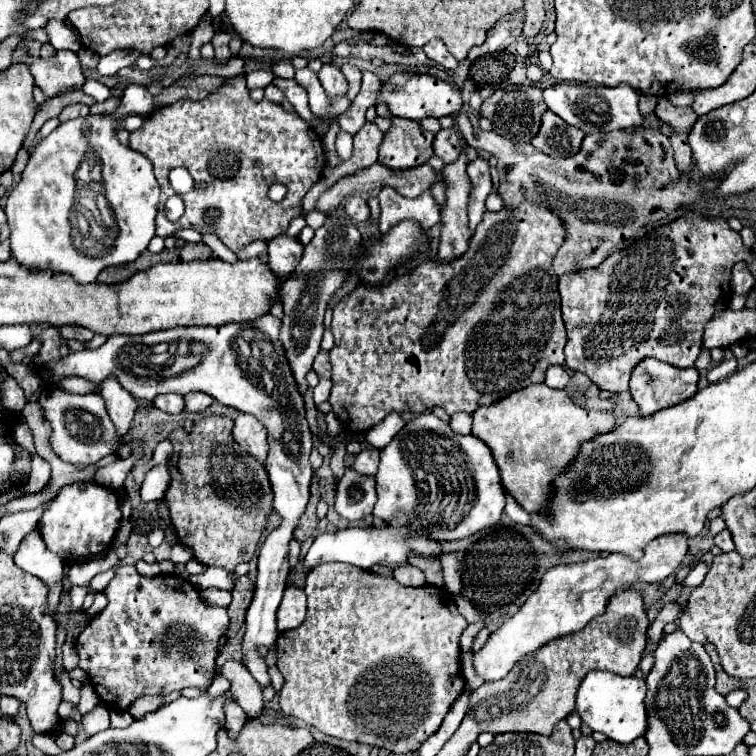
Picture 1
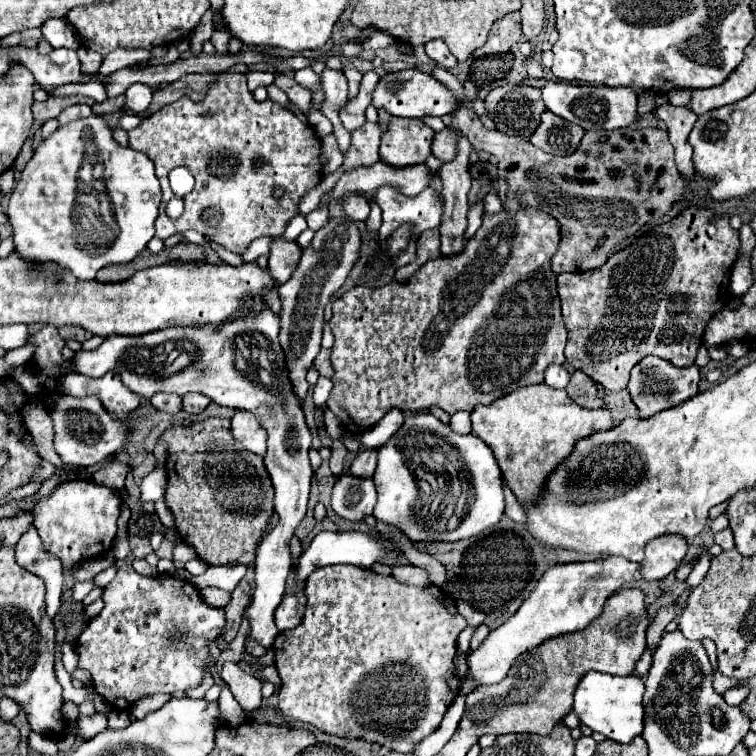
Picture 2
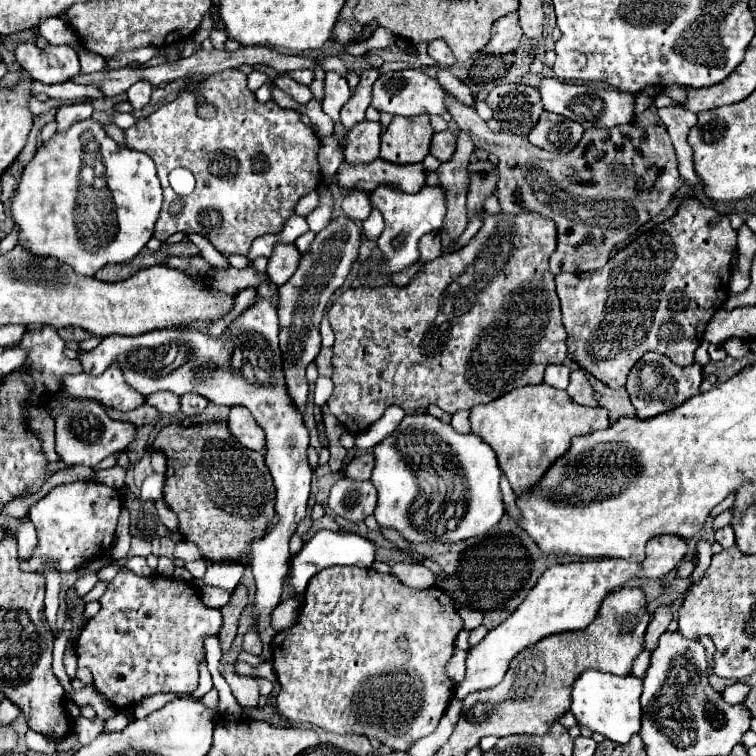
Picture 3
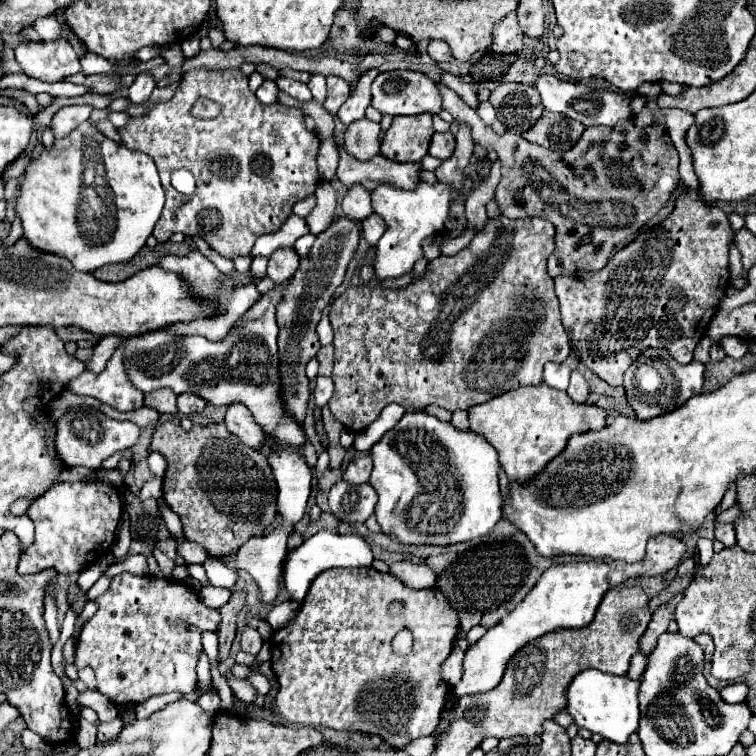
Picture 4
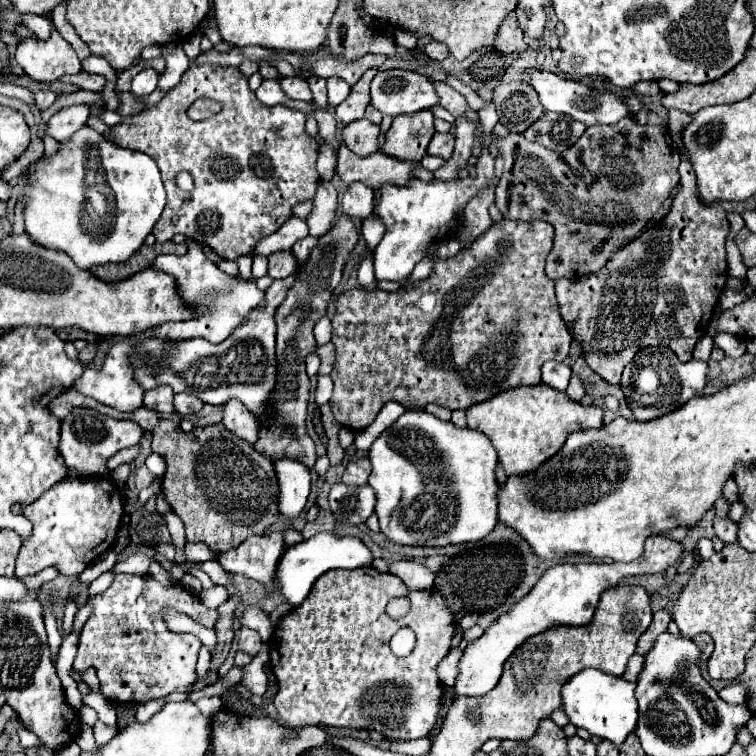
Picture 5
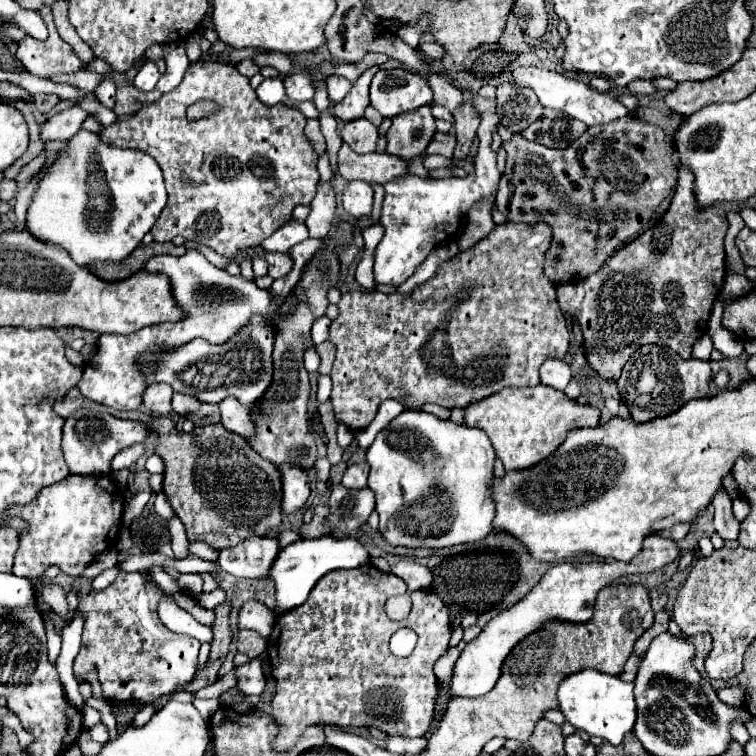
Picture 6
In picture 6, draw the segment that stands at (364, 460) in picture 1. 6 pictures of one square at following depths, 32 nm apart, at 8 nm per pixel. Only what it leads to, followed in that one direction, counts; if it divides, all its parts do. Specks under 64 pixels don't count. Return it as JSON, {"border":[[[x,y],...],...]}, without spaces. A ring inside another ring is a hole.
{"border":[[[368,462],[350,464],[350,466],[346,468],[346,472],[344,472],[342,484],[348,486],[348,488],[364,488],[364,486],[366,486],[366,480],[368,480],[368,472],[370,472]]]}

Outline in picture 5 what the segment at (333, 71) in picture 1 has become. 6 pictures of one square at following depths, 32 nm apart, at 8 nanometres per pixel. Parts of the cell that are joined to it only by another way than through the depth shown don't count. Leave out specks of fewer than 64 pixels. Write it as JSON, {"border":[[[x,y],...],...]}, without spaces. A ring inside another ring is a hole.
{"border":[[[328,78],[328,108],[334,110],[338,104],[342,104],[350,94],[350,84],[342,78]]]}

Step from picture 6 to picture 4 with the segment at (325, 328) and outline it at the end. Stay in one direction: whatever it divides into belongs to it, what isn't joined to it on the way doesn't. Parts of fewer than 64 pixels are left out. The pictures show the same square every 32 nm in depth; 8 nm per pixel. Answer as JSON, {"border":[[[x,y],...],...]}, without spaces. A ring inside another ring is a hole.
{"border":[[[324,314],[324,318],[322,318],[322,320],[320,320],[320,324],[318,324],[318,336],[320,336],[320,344],[322,344],[322,346],[332,344],[334,334],[332,334],[330,320],[328,320],[328,316],[326,316],[326,314]]]}

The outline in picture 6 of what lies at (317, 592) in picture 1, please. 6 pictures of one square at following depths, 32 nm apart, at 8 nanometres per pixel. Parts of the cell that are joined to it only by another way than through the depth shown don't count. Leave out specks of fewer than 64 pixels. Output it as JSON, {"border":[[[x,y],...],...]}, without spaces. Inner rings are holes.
{"border":[[[372,564],[354,568],[354,570],[336,570],[324,574],[318,584],[312,588],[308,600],[282,614],[282,626],[276,624],[270,644],[268,644],[268,656],[272,662],[272,676],[276,680],[276,694],[272,698],[274,708],[274,720],[280,728],[276,738],[276,750],[286,750],[290,744],[296,744],[304,728],[316,724],[316,726],[364,726],[364,728],[378,728],[386,732],[388,736],[408,736],[418,738],[428,732],[428,728],[434,722],[436,712],[436,696],[438,696],[438,680],[434,674],[436,660],[446,654],[452,626],[448,608],[440,600],[436,592],[430,590],[418,590],[412,592],[412,610],[410,614],[394,622],[386,616],[384,604],[388,598],[406,594],[408,588],[402,578],[394,574],[380,572]],[[410,626],[418,634],[418,644],[414,652],[406,658],[396,658],[388,650],[390,636]]]}

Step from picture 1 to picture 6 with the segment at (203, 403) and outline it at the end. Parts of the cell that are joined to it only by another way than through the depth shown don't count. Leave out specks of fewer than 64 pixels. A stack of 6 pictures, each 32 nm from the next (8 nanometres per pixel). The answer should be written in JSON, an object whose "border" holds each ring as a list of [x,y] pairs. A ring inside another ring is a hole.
{"border":[[[174,394],[172,408],[174,408],[174,412],[198,412],[200,400],[196,400],[194,396],[188,396],[188,394]]]}

